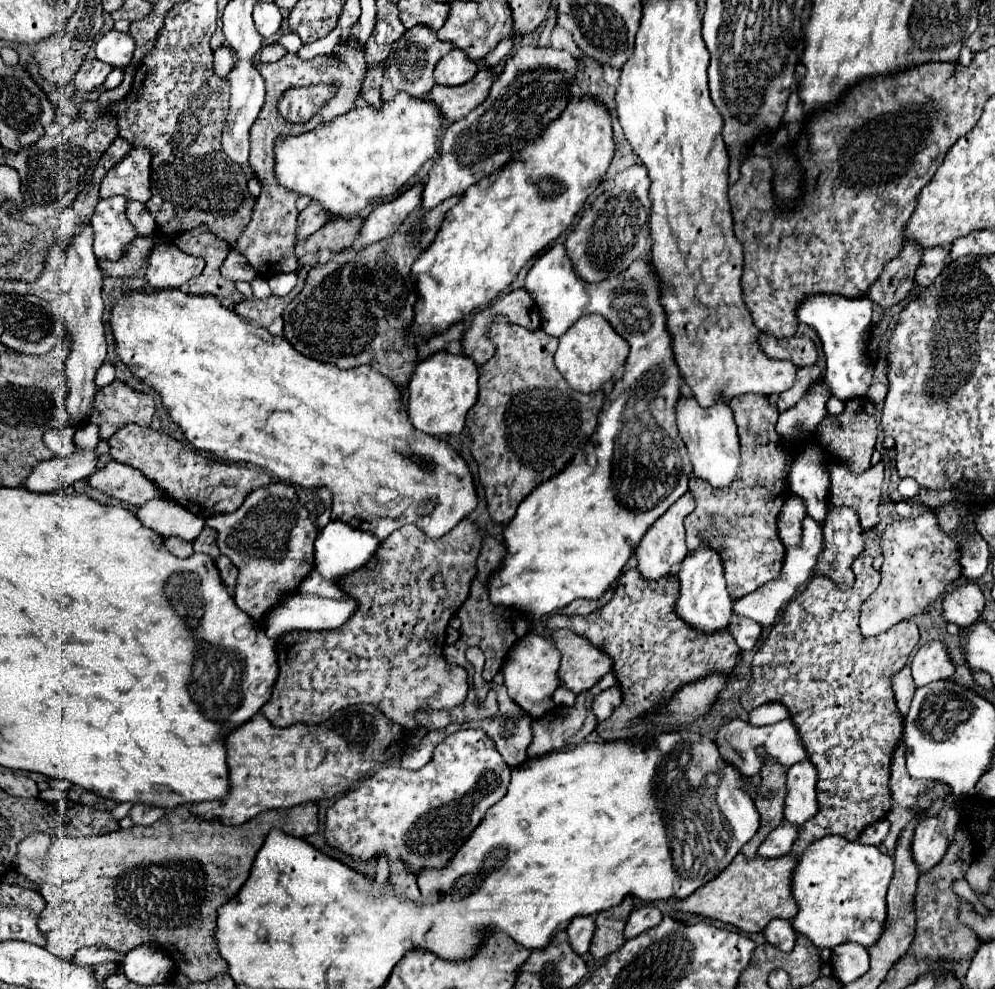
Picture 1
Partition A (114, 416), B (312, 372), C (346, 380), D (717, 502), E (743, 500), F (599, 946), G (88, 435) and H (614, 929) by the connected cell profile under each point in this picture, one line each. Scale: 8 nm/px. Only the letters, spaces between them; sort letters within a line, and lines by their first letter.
A
B C
D E
F H
G

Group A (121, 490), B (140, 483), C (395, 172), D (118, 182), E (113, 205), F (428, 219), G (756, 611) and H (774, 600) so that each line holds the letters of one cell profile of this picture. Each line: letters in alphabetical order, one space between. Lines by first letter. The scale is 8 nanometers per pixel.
A B
C
D
E
F
G H

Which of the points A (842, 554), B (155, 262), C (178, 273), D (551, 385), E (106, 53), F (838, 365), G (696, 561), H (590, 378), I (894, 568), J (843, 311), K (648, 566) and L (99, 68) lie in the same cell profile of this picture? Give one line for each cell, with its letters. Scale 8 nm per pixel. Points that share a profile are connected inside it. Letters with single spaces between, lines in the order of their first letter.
A
B C
D
E
F J
G
H
I
K
L

